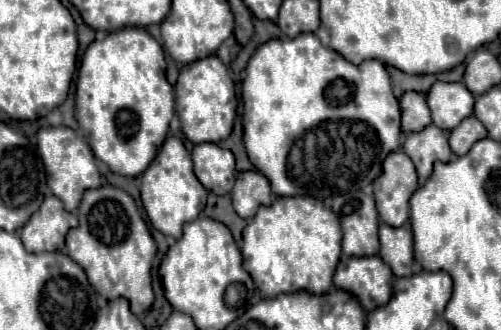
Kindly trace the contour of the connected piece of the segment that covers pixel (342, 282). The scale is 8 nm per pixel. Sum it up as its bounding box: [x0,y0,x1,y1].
[333,256,393,312]

